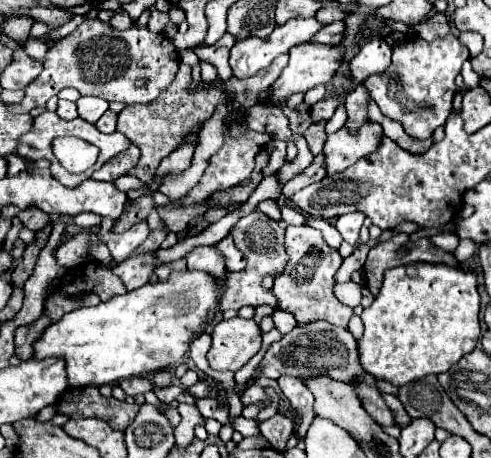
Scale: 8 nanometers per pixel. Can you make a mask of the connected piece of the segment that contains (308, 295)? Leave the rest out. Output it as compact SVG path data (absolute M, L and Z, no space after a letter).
M287 226L285 234L287 252L291 254L291 262L287 262L287 270L275 280L275 296L279 298L279 308L293 312L297 322L303 326L315 320L327 320L337 326L347 326L353 308L343 306L333 294L333 276L339 270L343 258L339 250L331 248L319 230L309 226Z

